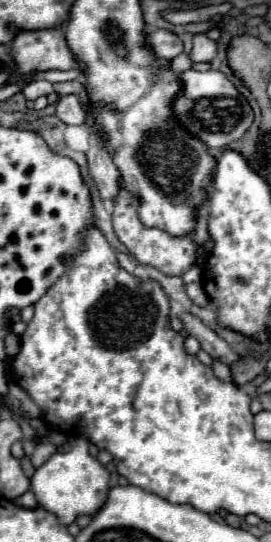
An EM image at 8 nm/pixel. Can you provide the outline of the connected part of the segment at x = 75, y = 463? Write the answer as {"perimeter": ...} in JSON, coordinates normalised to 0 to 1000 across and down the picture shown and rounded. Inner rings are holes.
{"perimeter":[[[292,810],[284,821],[247,836],[203,836],[166,858],[151,858],[114,880],[114,902],[137,928],[225,954],[232,969],[277,965],[292,950],[343,950],[395,921],[402,910],[402,873],[395,865],[328,839],[321,810]]]}

